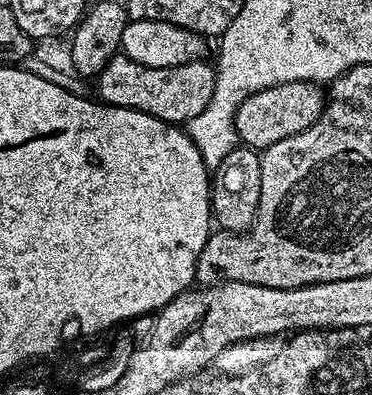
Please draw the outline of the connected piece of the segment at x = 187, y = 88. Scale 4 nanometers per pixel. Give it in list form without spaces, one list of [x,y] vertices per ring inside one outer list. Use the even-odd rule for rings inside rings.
[[[116,54],[113,60],[101,70],[95,79],[95,95],[102,103],[110,103],[112,107],[126,107],[147,113],[151,117],[161,119],[170,125],[187,125],[191,117],[199,117],[205,108],[207,98],[207,75],[205,79],[204,62],[188,63],[178,67],[164,67],[163,69],[151,69],[147,65],[139,65],[131,61],[126,55]]]

